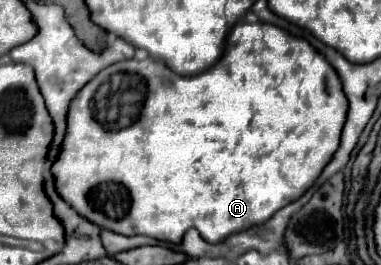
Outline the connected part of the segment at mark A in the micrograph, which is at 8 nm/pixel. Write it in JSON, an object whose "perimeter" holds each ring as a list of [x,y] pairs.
{"perimeter":[[[238,22],[232,26],[232,30],[226,36],[226,48],[222,58],[214,66],[210,66],[208,70],[196,76],[178,76],[172,70],[168,70],[162,62],[154,62],[154,58],[122,60],[100,70],[94,76],[94,80],[84,84],[84,88],[72,98],[68,106],[66,136],[60,154],[52,164],[52,174],[56,180],[56,192],[62,196],[62,200],[70,204],[80,216],[84,216],[92,224],[98,224],[100,228],[106,230],[134,228],[134,230],[114,230],[114,232],[124,236],[144,234],[172,244],[180,244],[184,234],[190,228],[196,228],[206,242],[218,244],[226,240],[230,234],[248,230],[256,224],[264,224],[280,208],[300,198],[320,176],[322,168],[330,162],[334,148],[338,148],[338,136],[342,134],[344,120],[346,120],[346,96],[342,92],[338,74],[330,68],[330,64],[326,64],[324,56],[318,56],[318,52],[306,40],[290,36],[278,26],[264,24],[264,22],[256,22],[256,24]]]}

